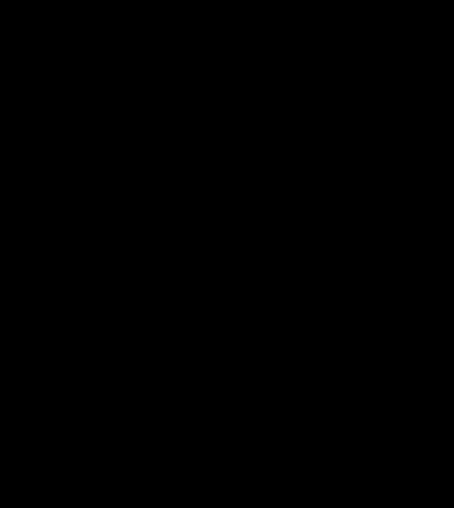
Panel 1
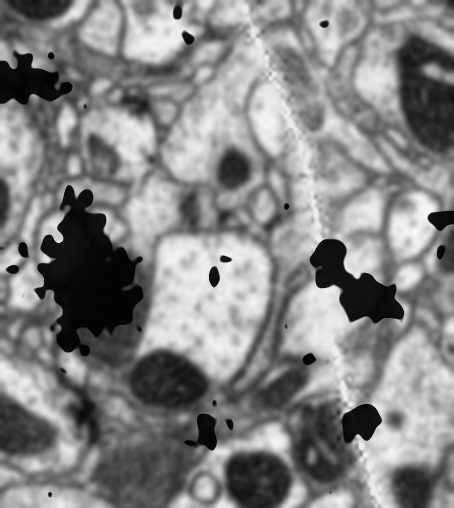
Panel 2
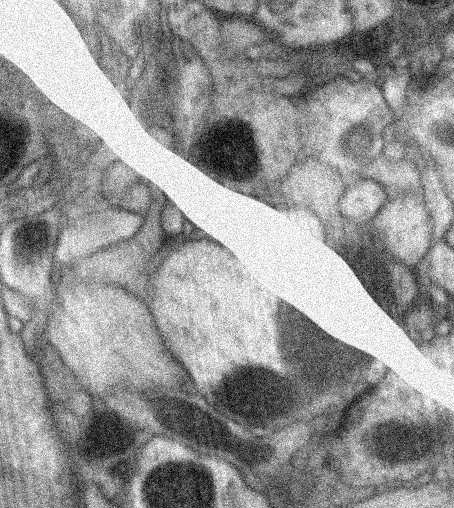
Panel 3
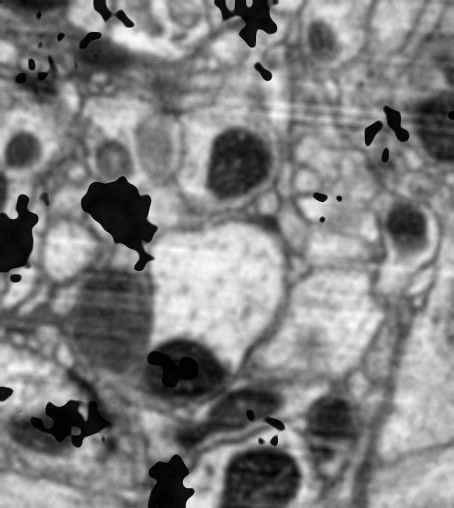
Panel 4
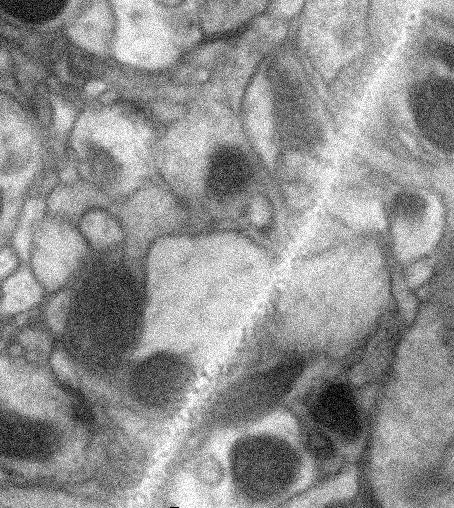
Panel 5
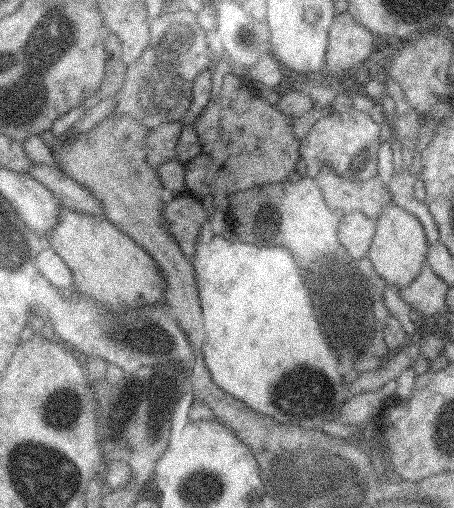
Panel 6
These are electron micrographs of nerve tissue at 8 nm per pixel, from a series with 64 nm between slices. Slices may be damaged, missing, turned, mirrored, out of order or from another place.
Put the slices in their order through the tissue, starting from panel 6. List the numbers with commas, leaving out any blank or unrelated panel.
6, 2, 5, 3, 4

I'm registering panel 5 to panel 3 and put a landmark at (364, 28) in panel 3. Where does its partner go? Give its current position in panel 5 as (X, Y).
(93, 48)

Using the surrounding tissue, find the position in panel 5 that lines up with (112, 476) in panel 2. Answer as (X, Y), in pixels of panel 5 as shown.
(106, 479)

